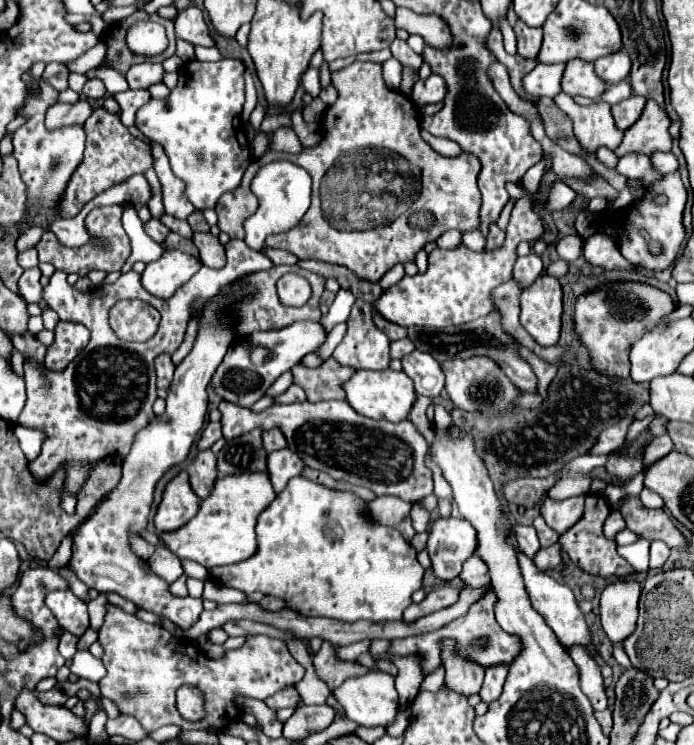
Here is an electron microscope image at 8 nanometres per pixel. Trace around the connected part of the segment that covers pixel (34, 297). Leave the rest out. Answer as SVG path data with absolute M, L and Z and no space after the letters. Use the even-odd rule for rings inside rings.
M39 267L27 269L19 279L19 293L25 297L27 303L39 303L41 301L41 271Z

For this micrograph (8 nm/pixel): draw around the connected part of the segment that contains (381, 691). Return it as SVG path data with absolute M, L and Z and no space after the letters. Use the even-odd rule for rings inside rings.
M369 671L361 677L351 677L343 681L339 687L333 689L335 701L345 709L347 717L351 721L357 721L363 727L375 727L375 725L387 725L393 721L397 713L397 689L395 689L395 677L383 671Z

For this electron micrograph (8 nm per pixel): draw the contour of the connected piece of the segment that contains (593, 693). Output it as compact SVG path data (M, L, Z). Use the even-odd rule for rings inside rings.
M571 647L569 655L577 663L577 667L581 669L581 689L589 697L593 709L605 711L607 709L607 695L605 695L603 677L601 677L597 663L587 655L587 651L583 647Z

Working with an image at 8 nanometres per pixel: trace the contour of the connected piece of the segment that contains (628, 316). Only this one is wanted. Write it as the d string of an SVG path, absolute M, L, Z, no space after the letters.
M613 283L581 295L575 305L575 327L583 345L591 353L593 367L603 375L629 377L629 349L647 331L675 309L671 297L657 287L645 283Z

